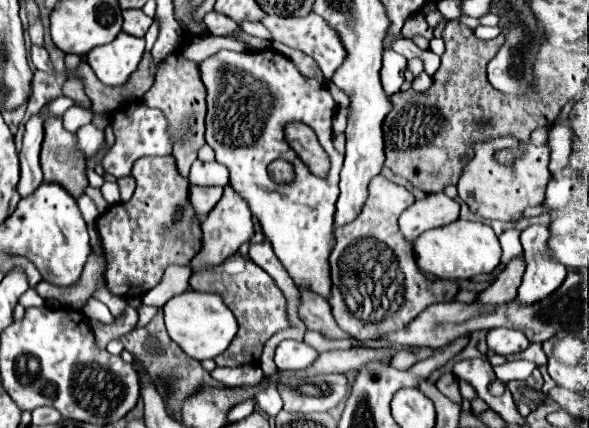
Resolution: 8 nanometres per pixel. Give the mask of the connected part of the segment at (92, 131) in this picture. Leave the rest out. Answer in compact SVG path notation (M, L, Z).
M86 124L76 132L78 148L84 152L84 156L94 156L102 144L104 144L104 132L98 130L94 124Z

